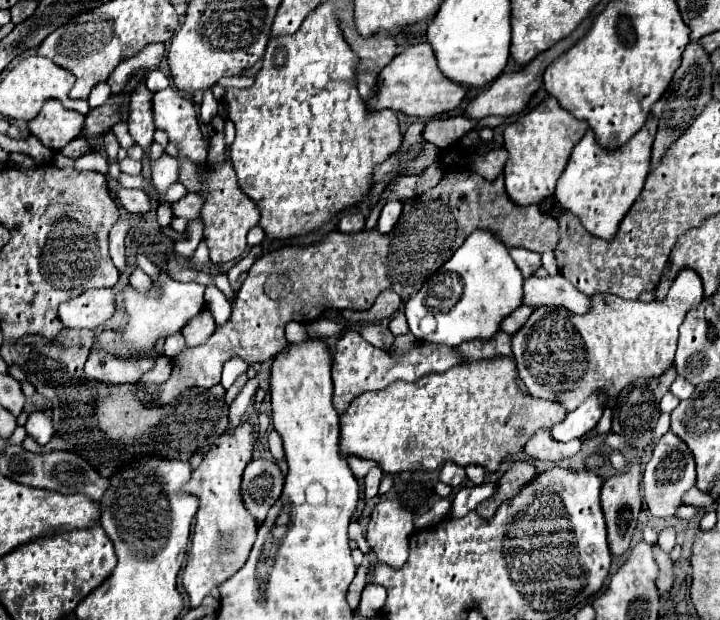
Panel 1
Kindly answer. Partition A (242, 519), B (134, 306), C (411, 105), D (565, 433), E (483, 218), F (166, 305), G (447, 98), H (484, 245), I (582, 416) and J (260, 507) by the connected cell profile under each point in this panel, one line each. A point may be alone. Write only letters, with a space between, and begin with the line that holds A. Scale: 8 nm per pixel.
A
B F
C G
D I
E
H
J

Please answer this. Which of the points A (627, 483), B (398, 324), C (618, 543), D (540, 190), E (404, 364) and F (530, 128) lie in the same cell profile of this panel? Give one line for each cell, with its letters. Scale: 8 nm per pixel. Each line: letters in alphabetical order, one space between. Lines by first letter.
A C
B
D F
E

